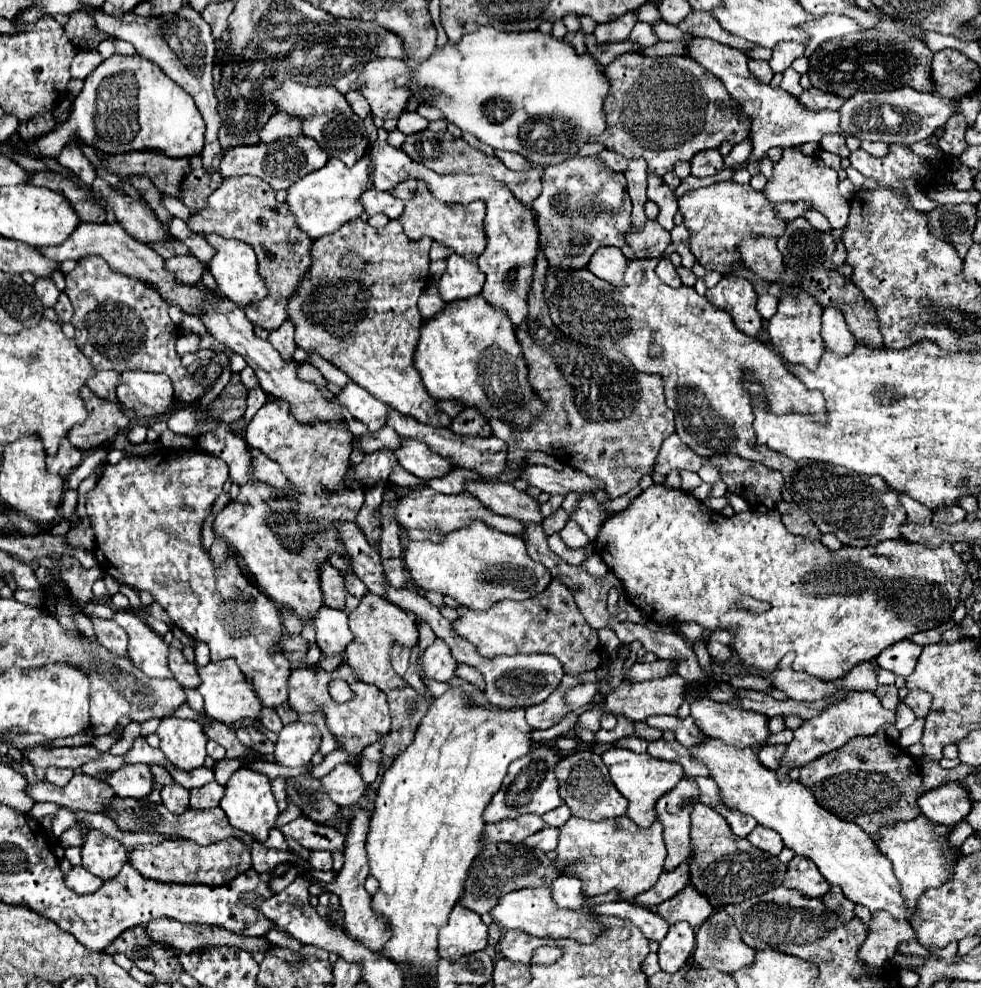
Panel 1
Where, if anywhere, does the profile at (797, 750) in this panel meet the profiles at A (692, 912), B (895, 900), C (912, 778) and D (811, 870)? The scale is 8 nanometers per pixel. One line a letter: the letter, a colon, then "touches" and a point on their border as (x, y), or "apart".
A: apart
B: touches (779, 774)
C: touches (841, 746)
D: apart

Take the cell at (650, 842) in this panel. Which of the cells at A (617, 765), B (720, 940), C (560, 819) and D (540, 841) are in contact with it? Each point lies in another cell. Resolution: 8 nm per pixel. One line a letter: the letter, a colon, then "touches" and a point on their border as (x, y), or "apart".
A: touches (638, 824)
B: apart
C: touches (565, 822)
D: touches (558, 838)

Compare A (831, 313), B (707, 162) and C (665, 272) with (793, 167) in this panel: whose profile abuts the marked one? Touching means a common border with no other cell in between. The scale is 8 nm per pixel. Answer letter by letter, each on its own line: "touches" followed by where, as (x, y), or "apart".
A: apart
B: apart
C: apart

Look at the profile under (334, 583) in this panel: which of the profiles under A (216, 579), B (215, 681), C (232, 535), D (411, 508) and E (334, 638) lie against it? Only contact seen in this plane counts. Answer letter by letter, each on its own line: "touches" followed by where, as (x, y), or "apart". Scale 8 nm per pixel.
A: apart
B: apart
C: touches (319, 584)
D: apart
E: touches (335, 608)

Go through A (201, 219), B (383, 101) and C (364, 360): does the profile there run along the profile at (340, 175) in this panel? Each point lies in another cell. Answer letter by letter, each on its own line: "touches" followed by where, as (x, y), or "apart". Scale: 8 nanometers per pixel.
A: touches (297, 224)
B: apart
C: touches (338, 229)

